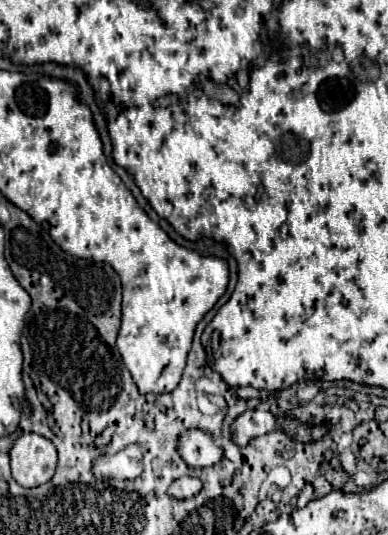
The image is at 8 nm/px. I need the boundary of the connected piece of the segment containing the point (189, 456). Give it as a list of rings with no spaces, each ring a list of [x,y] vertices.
[[[202,430],[184,432],[180,436],[178,452],[188,462],[188,466],[196,466],[196,468],[212,466],[222,458],[220,446],[214,442],[214,438],[208,432]]]

